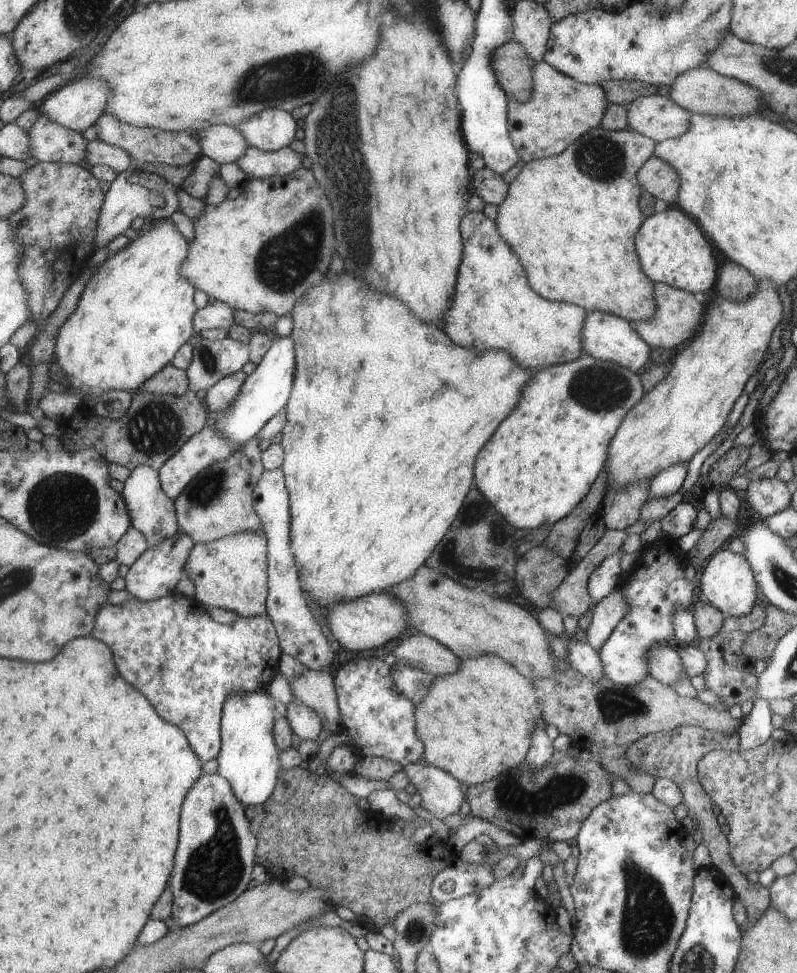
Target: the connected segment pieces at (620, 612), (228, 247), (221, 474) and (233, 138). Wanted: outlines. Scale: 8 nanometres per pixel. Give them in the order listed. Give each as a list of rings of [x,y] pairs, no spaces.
[[[619,584],[610,595],[595,603],[592,623],[586,632],[587,642],[594,650],[599,652],[600,648],[604,646],[628,609],[628,603],[619,588]]]
[[[303,166],[290,175],[247,180],[235,200],[207,204],[203,214],[193,219],[195,238],[180,274],[193,280],[196,288],[205,292],[210,300],[225,302],[236,311],[287,315],[306,290],[324,280],[334,256],[334,212],[330,202],[327,190],[313,170]]]
[[[253,436],[234,455],[199,472],[174,501],[182,532],[188,533],[196,543],[209,543],[237,532],[262,531],[262,518],[254,507],[254,490],[265,470],[262,454],[259,440]]]
[[[214,124],[198,132],[203,154],[219,165],[237,162],[250,148],[247,138],[233,126]]]

